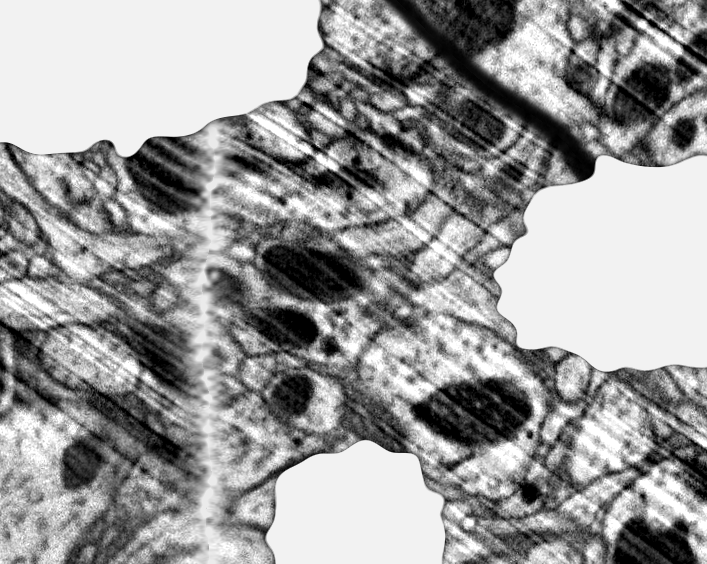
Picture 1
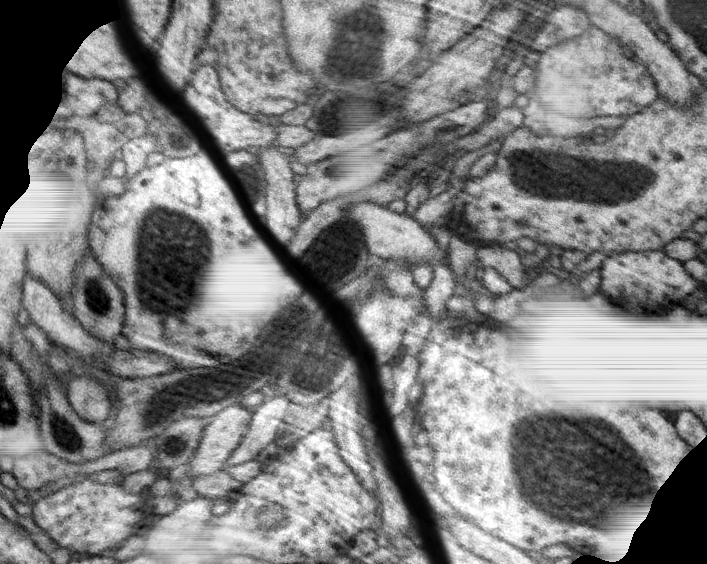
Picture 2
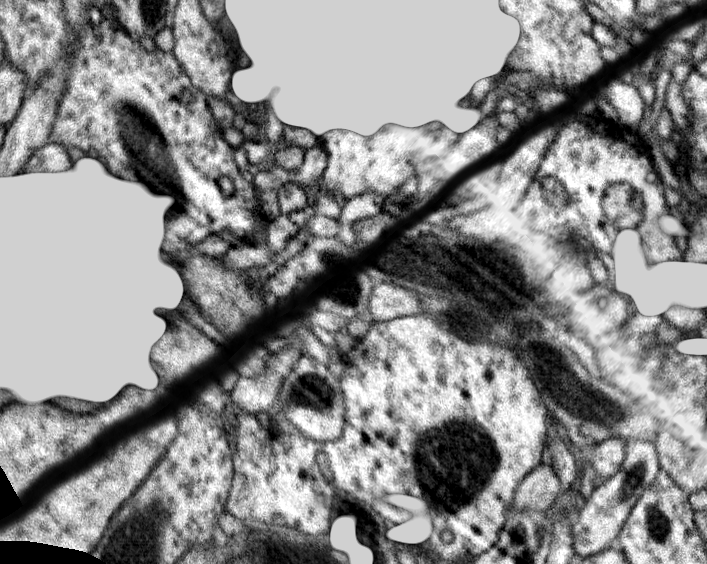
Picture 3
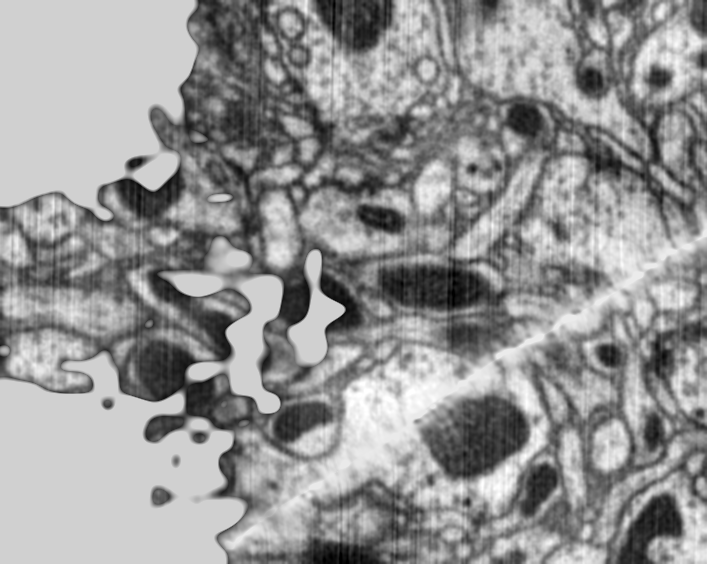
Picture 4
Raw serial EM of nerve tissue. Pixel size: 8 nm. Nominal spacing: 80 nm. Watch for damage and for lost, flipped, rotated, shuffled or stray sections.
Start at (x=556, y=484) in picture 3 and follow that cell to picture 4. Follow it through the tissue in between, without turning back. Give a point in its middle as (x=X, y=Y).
(x=542, y=488)

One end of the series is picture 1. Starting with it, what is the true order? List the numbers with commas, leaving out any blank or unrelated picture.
1, 4, 2, 3

